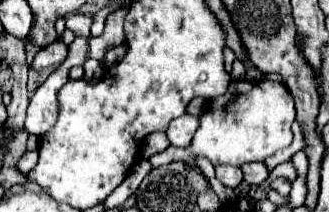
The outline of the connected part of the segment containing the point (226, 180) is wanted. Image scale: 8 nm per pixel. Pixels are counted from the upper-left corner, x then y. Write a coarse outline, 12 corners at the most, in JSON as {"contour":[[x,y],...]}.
{"contour":[[219,164],[215,174],[225,186],[237,188],[243,180],[241,168]]}

